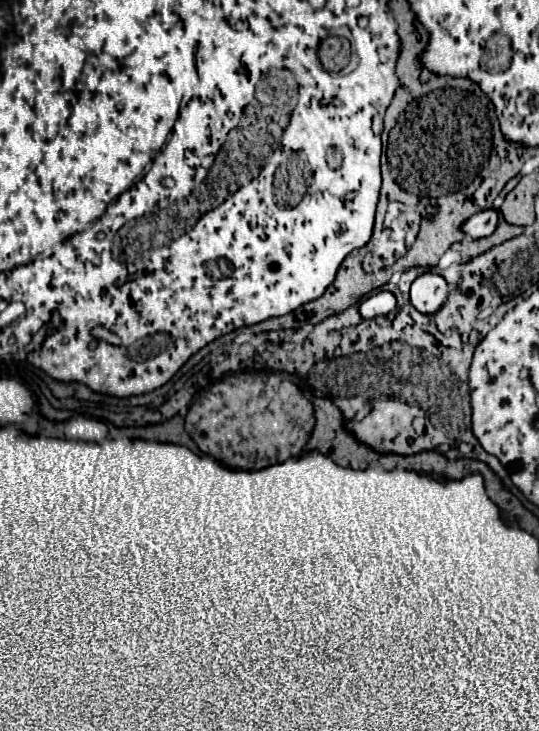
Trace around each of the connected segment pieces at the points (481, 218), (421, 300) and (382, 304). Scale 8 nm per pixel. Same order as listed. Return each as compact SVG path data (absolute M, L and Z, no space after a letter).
M494 209L480 211L472 215L466 223L462 223L462 231L472 239L482 239L482 237L488 237L496 229L496 223L498 223L498 215Z
M424 273L412 283L410 301L424 315L440 311L446 299L448 299L448 287L438 273Z
M378 291L362 301L360 315L362 319L374 319L378 315L388 315L396 307L396 297L390 291Z

